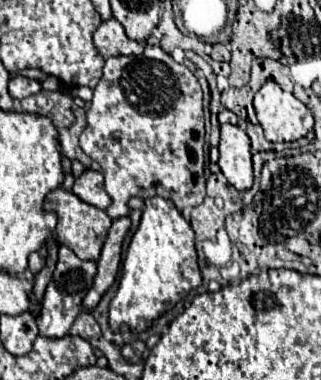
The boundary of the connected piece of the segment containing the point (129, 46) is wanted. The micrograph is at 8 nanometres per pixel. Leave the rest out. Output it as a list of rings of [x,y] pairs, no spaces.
[[[111,18],[97,28],[95,46],[103,58],[111,58],[111,56],[141,54],[145,48],[145,42],[133,42],[131,38],[127,38],[121,22]]]

